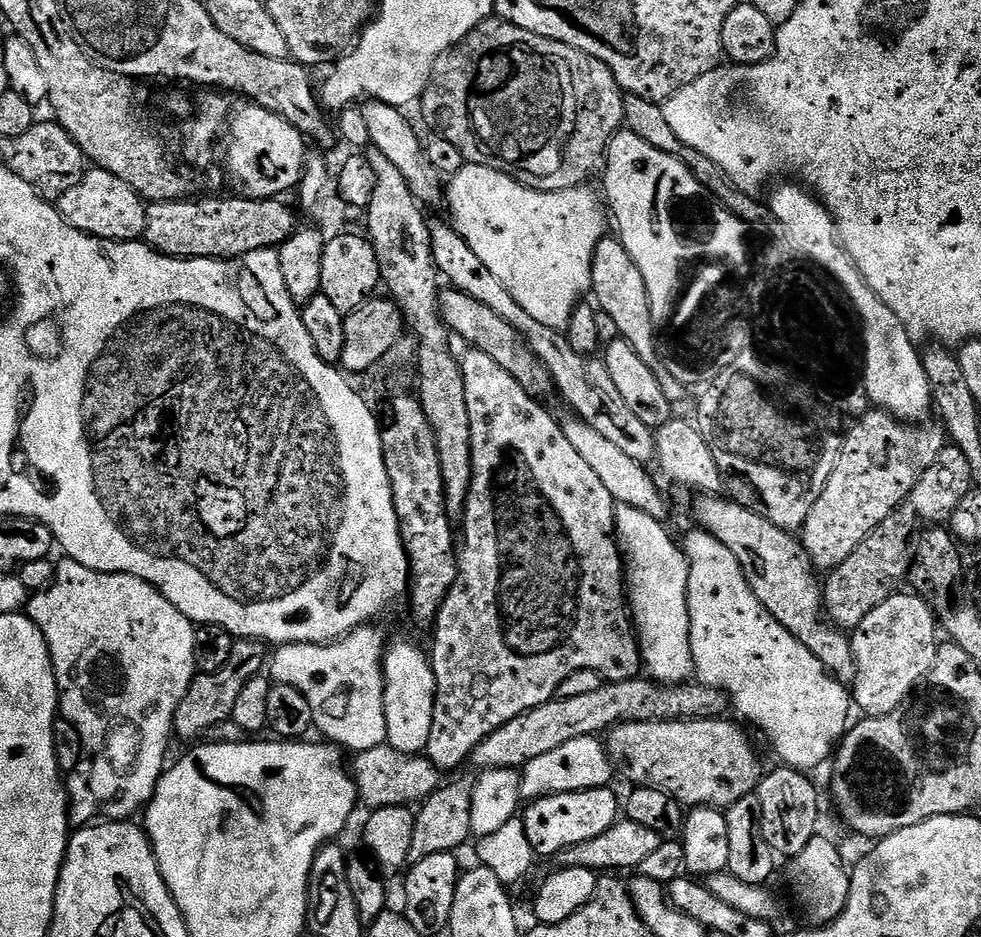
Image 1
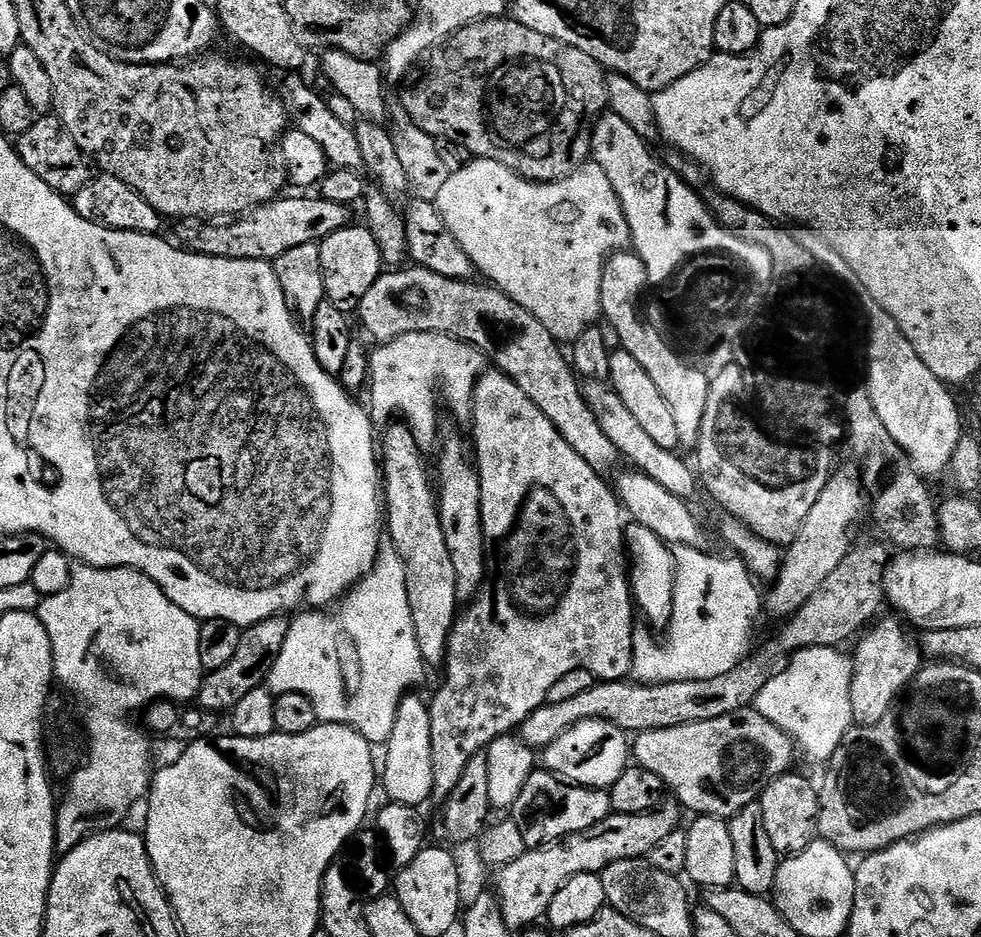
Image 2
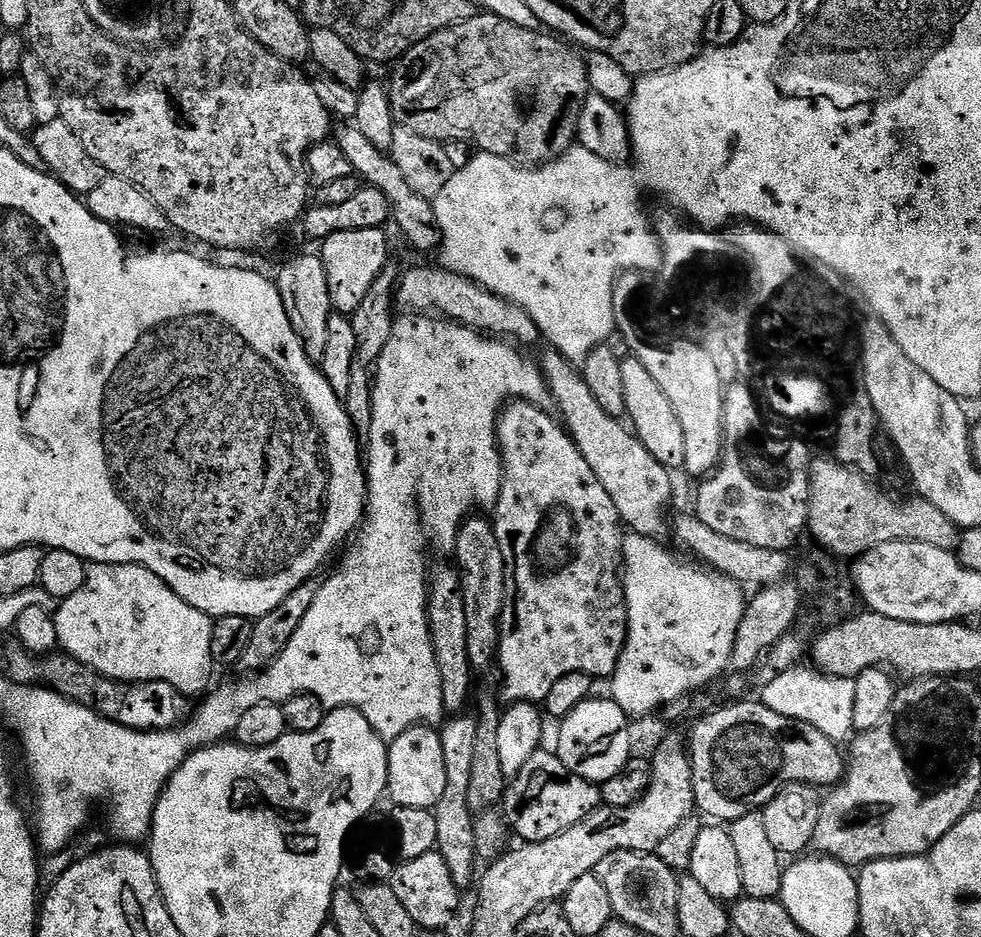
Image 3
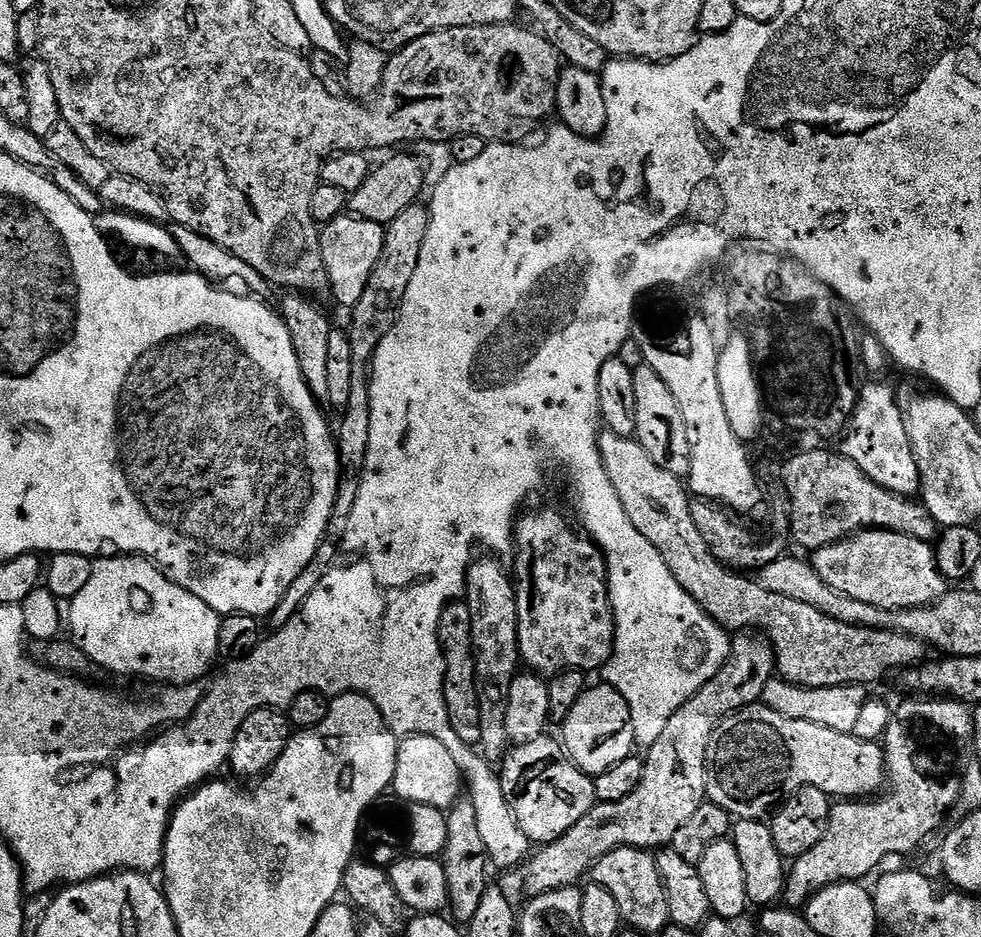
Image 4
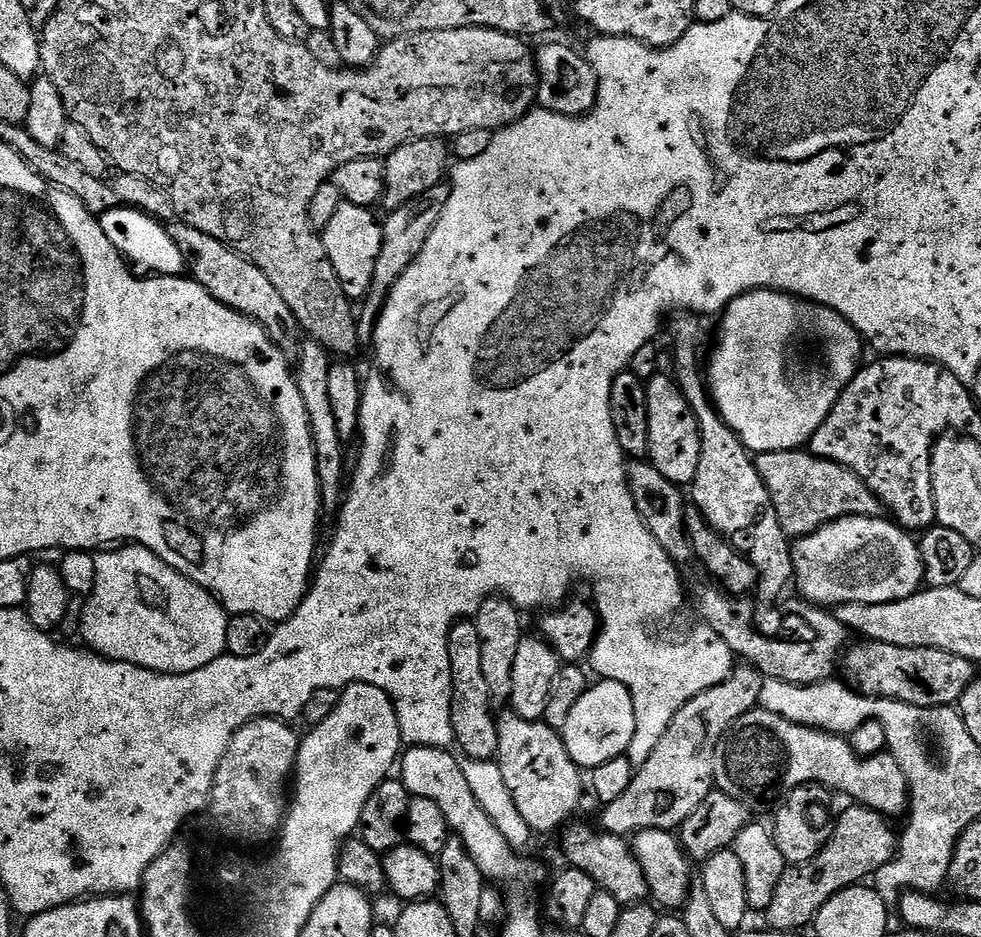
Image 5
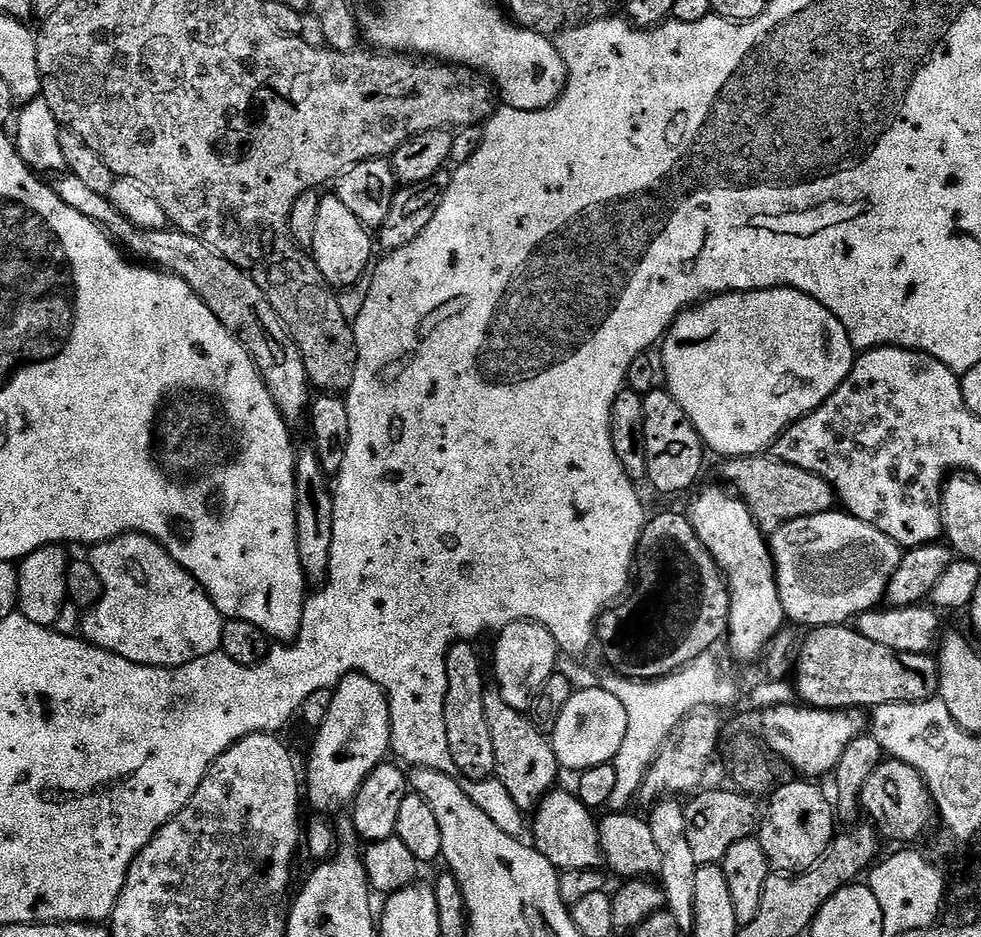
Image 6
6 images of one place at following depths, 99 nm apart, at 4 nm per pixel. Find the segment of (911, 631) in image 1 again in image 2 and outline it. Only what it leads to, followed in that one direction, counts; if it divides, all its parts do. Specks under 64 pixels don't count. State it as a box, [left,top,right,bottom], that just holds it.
[850,619,922,724]

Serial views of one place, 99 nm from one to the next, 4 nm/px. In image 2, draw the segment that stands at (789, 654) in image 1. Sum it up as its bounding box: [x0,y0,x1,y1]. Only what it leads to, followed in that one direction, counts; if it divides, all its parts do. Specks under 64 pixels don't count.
[631,546,854,766]

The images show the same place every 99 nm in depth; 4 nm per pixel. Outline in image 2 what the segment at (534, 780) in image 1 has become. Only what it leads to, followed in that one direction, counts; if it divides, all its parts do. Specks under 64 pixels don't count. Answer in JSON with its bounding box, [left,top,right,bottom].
[542,720,630,788]

